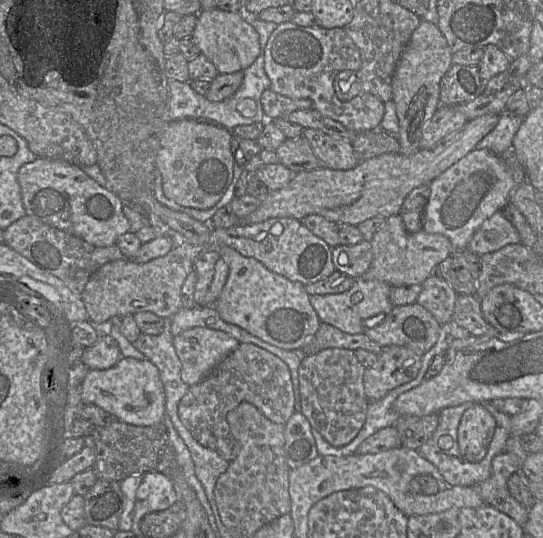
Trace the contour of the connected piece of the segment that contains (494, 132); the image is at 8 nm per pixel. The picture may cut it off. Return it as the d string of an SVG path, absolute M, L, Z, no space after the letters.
M509 112L500 113L496 126L476 144L475 149L488 149L497 155L513 149L513 138L524 117Z

